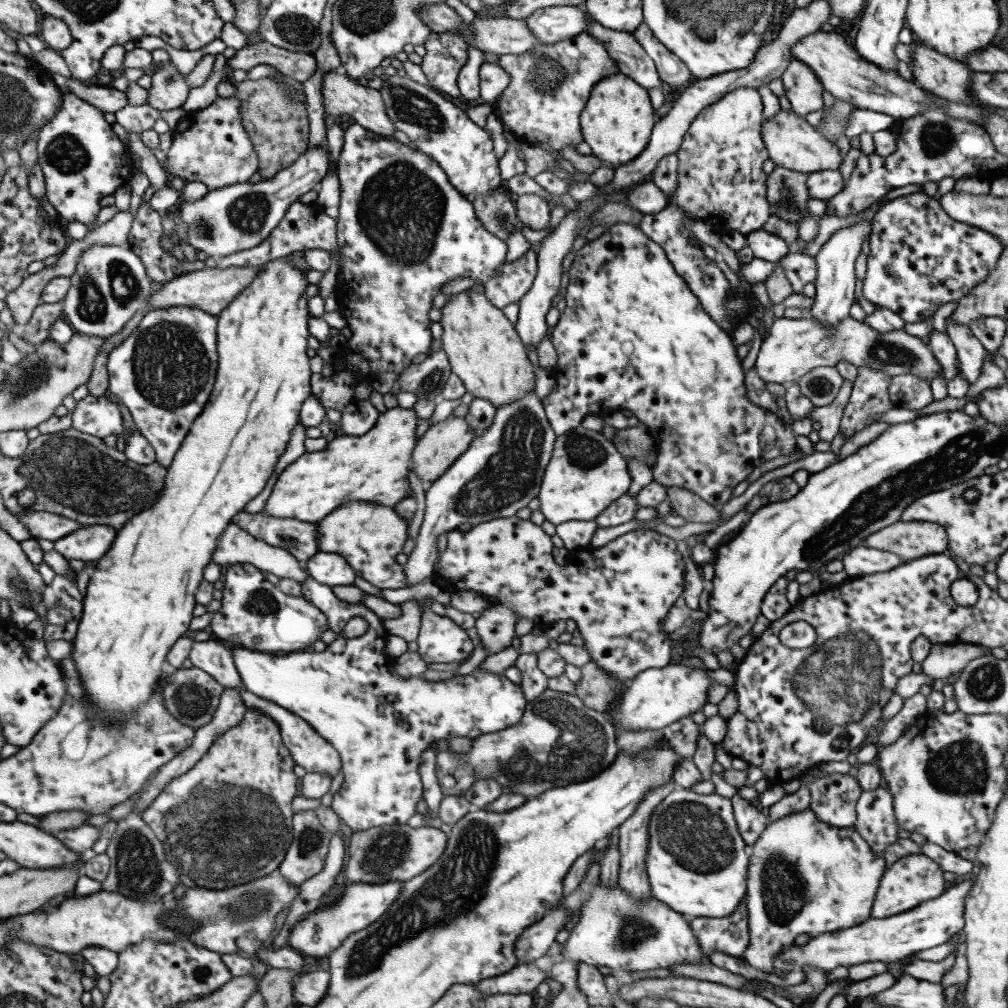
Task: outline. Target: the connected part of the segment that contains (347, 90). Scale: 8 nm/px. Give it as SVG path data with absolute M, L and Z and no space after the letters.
M334 70L324 74L322 80L322 103L324 103L324 112L332 116L349 114L354 118L354 122L363 126L377 135L386 136L388 139L396 139L394 132L396 128L394 123L386 113L384 101L377 83L370 86L364 86L345 74L338 74Z

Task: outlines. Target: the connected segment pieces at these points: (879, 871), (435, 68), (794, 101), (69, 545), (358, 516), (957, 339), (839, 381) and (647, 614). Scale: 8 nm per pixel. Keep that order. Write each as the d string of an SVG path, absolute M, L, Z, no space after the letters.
M811 808L769 822L749 848L746 905L750 942L743 954L750 966L774 974L776 956L790 948L800 934L810 937L841 931L867 921L872 914L880 879L886 870L884 856L872 852L854 826L838 828L822 822Z
M432 32L423 45L426 54L420 66L430 86L444 96L459 97L457 78L469 55L464 38L452 32Z
M792 59L780 77L791 109L801 116L822 109L824 88L816 73L800 60Z
M104 524L85 525L57 540L53 549L68 560L98 560L110 550L116 534L115 529Z
M352 501L334 509L316 523L318 550L338 552L354 569L355 575L376 588L398 590L406 588L404 567L396 563L396 555L402 552L408 538L410 521L400 517L394 507L366 501Z
M946 318L946 332L957 350L958 362L960 365L960 376L966 379L969 384L974 384L980 374L987 355L991 352L984 348L984 345L976 338L968 326L956 324L954 320Z
M819 366L801 376L797 383L800 392L807 396L814 406L821 407L836 398L843 385L843 378L835 366Z
M518 515L473 525L468 532L455 529L448 533L448 540L446 550L438 558L438 570L434 576L448 578L454 582L456 589L474 591L488 597L488 603L492 603L492 606L481 613L476 624L482 645L491 654L510 648L517 635L515 625L518 617L543 622L546 626L559 620L572 619L584 638L584 646L591 659L599 668L612 675L614 684L619 688L605 714L612 715L617 702L623 698L625 688L641 671L665 668L676 659L662 624L684 591L686 567L676 542L670 536L650 529L631 527L626 534L600 548L588 546L579 549L580 562L565 564L557 564L552 558L551 536L530 519L524 520Z

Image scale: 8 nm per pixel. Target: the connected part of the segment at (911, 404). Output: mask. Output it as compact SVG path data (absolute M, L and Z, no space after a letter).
M910 373L893 376L888 393L896 409L920 411L935 400L928 380Z

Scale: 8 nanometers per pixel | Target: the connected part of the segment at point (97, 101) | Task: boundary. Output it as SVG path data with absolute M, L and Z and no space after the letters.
M71 76L67 78L68 92L72 92L80 99L96 106L103 113L115 113L129 105L127 94L112 88L110 85L102 86L97 82L85 83Z

